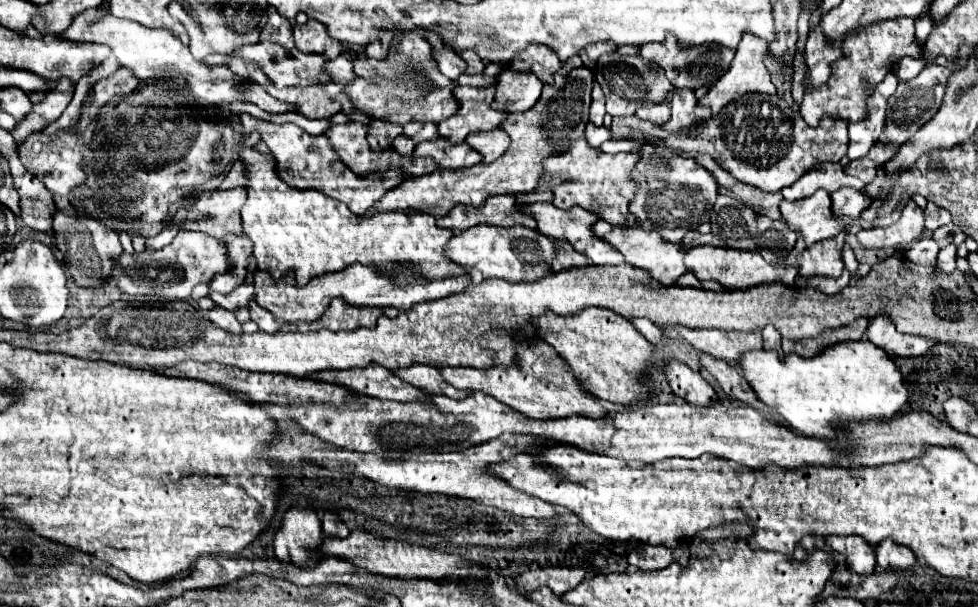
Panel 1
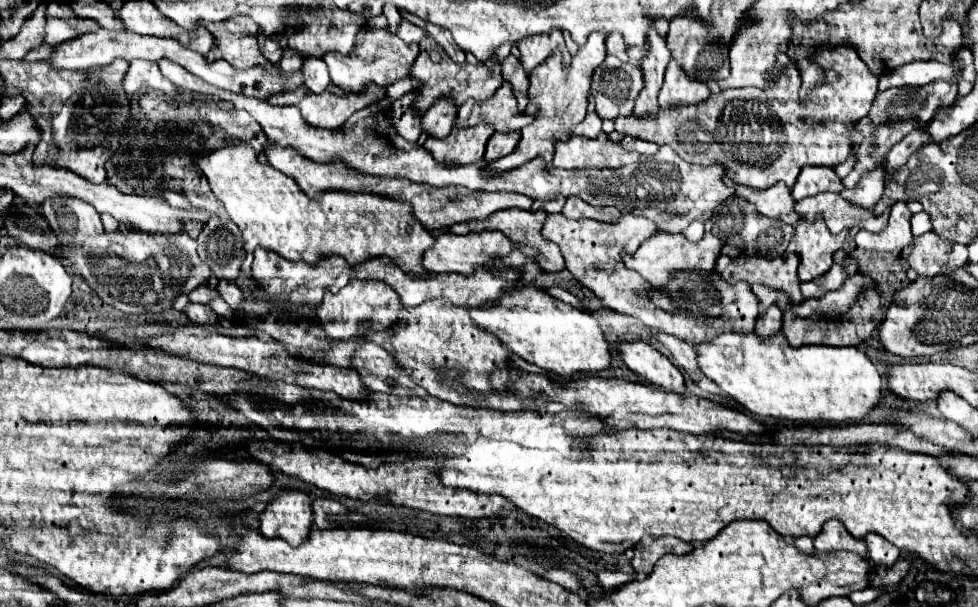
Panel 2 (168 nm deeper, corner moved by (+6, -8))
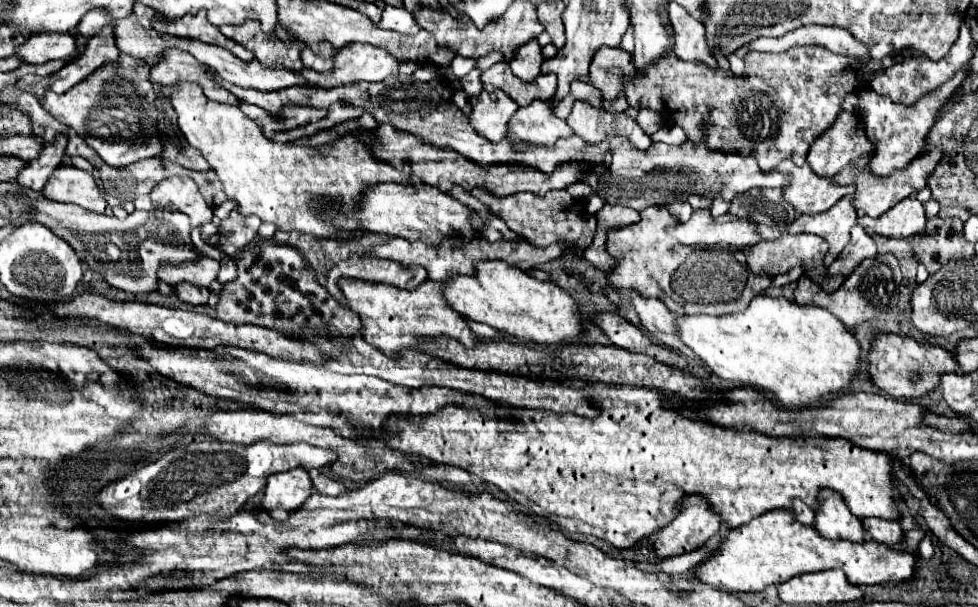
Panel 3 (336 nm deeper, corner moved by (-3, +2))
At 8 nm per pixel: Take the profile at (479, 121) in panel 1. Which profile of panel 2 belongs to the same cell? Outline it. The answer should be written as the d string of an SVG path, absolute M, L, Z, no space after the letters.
M502 83L500 89L487 101L468 99L462 104L455 118L455 126L473 126L481 121L490 123L500 133L510 133L520 131L522 127L532 123L534 118L518 111L514 93L506 87L506 83Z

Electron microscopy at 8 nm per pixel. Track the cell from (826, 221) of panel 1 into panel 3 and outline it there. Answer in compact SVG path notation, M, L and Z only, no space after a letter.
M931 147L929 151L925 151L923 155L919 155L917 159L913 159L907 167L895 169L895 171L893 171L891 175L887 175L887 177L877 177L877 175L873 175L873 173L869 171L869 167L865 167L865 169L859 171L859 169L855 169L855 167L849 165L849 167L845 167L845 171L837 173L837 175L833 177L833 181L835 181L837 185L857 185L857 193L855 193L855 201L853 201L855 209L867 213L869 217L879 217L881 213L885 213L885 209L891 209L893 205L897 205L897 201L909 197L913 191L921 191L921 189L927 185L927 177L935 171L937 163L939 163L945 155L947 155L945 149L941 149L941 147Z

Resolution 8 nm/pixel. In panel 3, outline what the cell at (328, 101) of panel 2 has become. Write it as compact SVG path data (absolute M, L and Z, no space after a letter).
M351 43L333 55L333 67L327 73L301 69L301 75L311 87L339 87L349 81L383 81L397 73L399 61L387 49Z

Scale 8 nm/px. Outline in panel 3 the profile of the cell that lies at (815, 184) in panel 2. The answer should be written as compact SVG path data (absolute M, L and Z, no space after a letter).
M841 111L837 115L837 119L833 121L833 125L813 141L811 151L807 155L807 163L813 167L813 171L821 177L833 177L835 173L839 173L843 167L847 167L849 163L857 163L861 157L865 157L867 153L871 153L875 149L875 145L867 139L865 135L865 123L861 121L861 117L855 117L853 113Z

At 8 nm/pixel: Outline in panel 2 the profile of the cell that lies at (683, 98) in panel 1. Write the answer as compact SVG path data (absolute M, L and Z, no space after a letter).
M674 59L668 63L664 85L658 95L658 103L662 109L682 107L682 105L700 105L708 101L708 95L710 95L710 89L704 83L698 83L686 77L686 73L678 67Z

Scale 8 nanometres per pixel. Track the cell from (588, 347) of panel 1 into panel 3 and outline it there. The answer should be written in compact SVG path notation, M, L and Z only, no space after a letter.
M479 261L473 277L453 275L451 279L441 281L441 287L445 301L449 301L457 313L467 315L473 321L487 323L517 339L539 345L563 345L577 341L583 333L577 317L577 303L567 291L559 289L555 283L537 281L525 271L505 265L503 261Z

